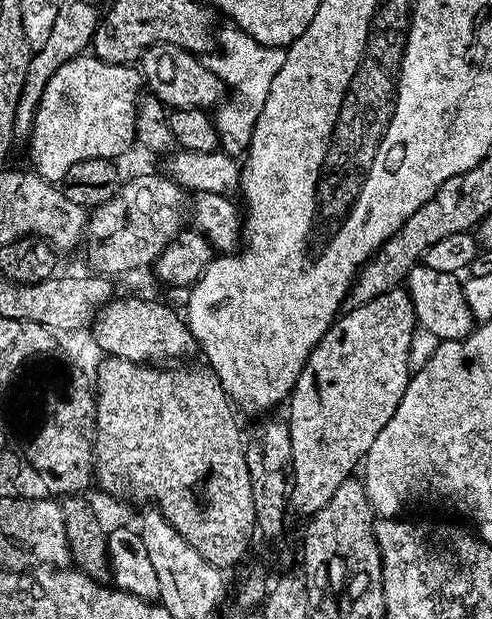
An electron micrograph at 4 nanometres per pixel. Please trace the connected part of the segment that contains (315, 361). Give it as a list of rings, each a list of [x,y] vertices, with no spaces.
[[[397,288],[386,292],[382,296],[378,296],[374,300],[370,300],[366,304],[362,304],[358,308],[341,313],[339,317],[333,321],[329,330],[324,331],[321,338],[316,339],[316,347],[308,354],[308,358],[304,361],[300,368],[300,375],[294,380],[292,392],[287,399],[288,414],[286,423],[289,430],[289,442],[292,449],[291,467],[290,467],[290,506],[291,509],[297,510],[300,514],[311,516],[318,513],[330,500],[330,496],[334,496],[334,492],[338,492],[338,488],[346,479],[353,477],[352,470],[363,463],[364,458],[370,452],[370,444],[374,444],[374,440],[378,440],[378,432],[382,432],[382,428],[386,428],[386,424],[390,424],[390,416],[394,416],[394,412],[398,412],[398,404],[402,404],[402,396],[408,387],[408,379],[410,377],[410,344],[411,337],[417,328],[416,313],[414,312],[414,304],[412,297],[408,294],[407,289]]]

